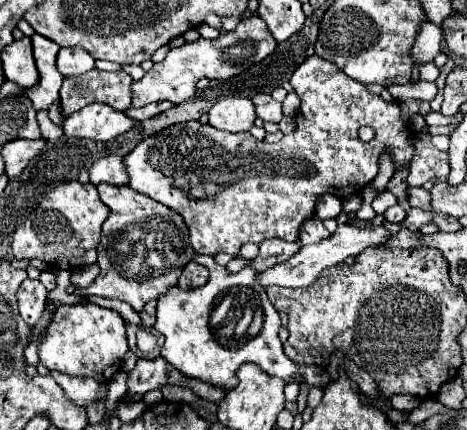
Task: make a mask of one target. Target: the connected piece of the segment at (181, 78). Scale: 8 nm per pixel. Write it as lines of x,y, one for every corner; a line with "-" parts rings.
258,17
240,21
234,31
224,31
216,39
200,37
198,41
184,43
182,47
170,49
166,53
164,61
154,63
154,67
142,79
132,81
130,107
144,107
144,105
156,103
156,101
170,101
174,105
184,103
184,99
194,97
196,83
202,77
226,81
238,73
244,73
252,65
260,63
274,49
276,49
276,43
274,43
274,39
270,39
270,31
266,31
266,25

